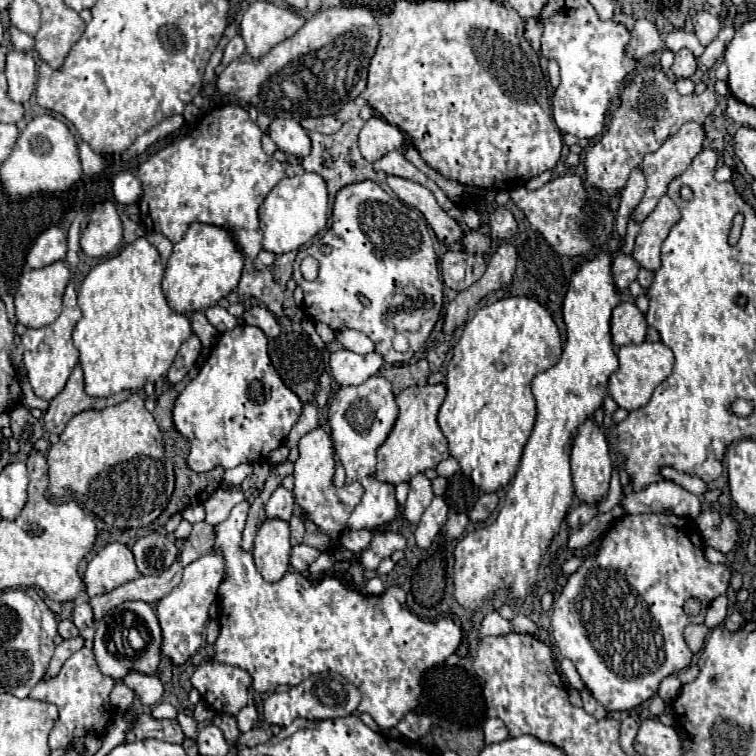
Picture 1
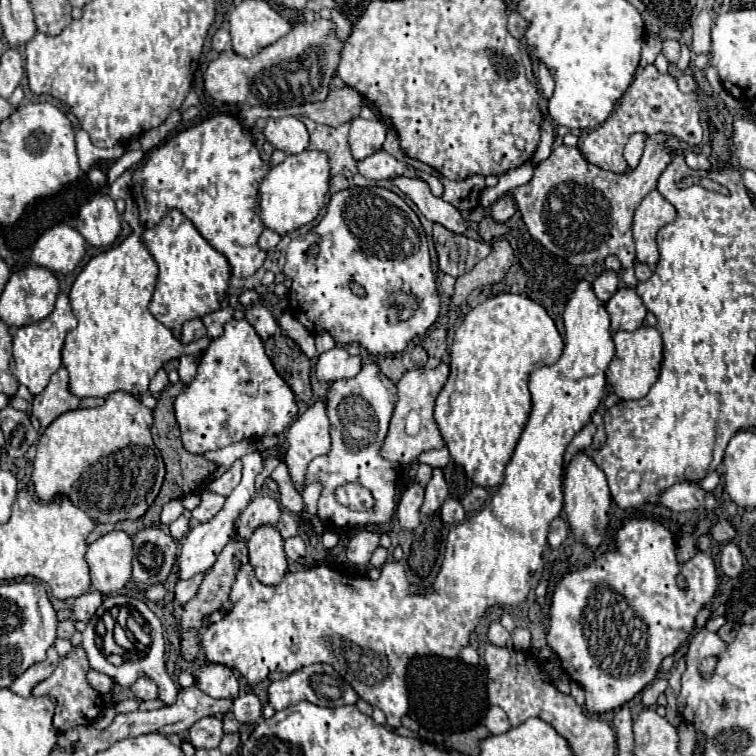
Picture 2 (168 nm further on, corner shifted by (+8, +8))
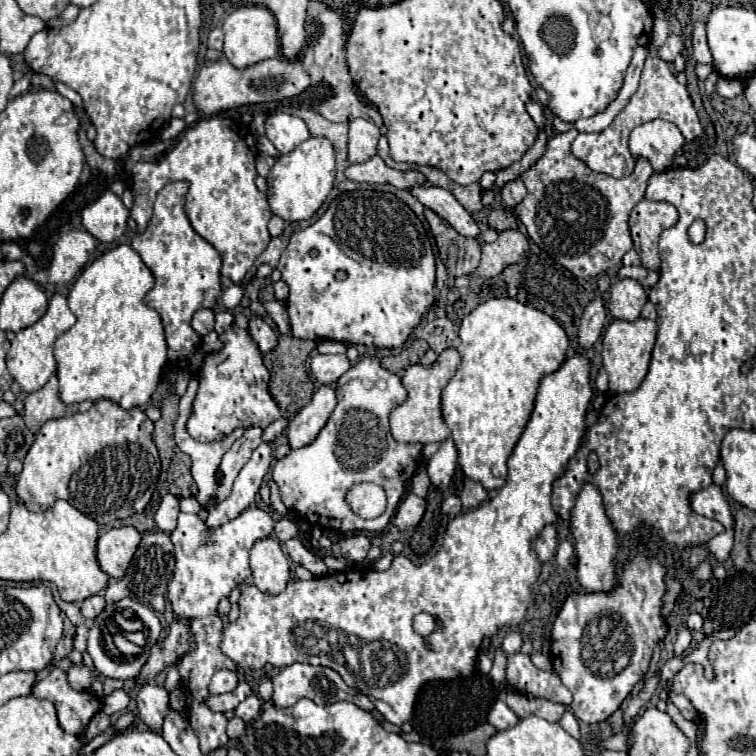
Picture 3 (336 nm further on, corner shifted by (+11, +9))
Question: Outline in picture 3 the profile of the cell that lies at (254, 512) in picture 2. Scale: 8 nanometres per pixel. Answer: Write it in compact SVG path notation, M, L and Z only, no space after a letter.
M250 506L246 508L236 520L216 528L208 530L204 522L196 514L178 514L178 526L170 534L174 542L174 578L168 584L168 600L172 604L172 610L176 616L190 620L190 626L194 630L196 638L196 652L184 656L178 662L178 672L182 676L182 686L192 694L194 704L188 712L188 722L192 730L196 732L200 740L200 750L204 754L226 746L226 716L220 712L212 712L202 702L208 698L208 682L214 676L214 672L222 668L236 670L236 662L232 662L228 656L220 652L220 636L222 636L222 620L216 612L216 606L220 598L228 596L240 582L244 582L250 576L250 564L248 564L248 552L252 544L258 538L270 536L274 530L272 516L258 508Z

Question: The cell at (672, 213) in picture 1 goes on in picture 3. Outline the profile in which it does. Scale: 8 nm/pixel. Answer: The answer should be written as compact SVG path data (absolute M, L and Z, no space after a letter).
M642 198L630 214L630 232L634 249L638 252L642 266L648 270L660 268L658 236L664 228L676 224L678 212L668 202L654 202Z

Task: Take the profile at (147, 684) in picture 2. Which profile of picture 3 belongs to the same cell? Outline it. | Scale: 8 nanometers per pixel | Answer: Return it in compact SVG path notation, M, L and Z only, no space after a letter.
M146 682L136 692L136 704L138 704L138 716L144 724L148 724L154 732L162 728L162 720L170 708L168 692L152 682Z

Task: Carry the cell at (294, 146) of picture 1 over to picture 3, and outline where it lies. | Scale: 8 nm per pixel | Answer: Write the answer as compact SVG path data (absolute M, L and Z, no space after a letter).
M276 112L266 120L266 136L278 152L288 154L292 152L292 148L302 144L306 138L310 138L310 132L304 120L284 112Z

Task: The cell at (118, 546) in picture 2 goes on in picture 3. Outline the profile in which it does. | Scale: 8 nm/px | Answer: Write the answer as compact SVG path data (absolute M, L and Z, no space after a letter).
M110 528L100 534L96 546L96 558L100 570L108 578L120 580L140 544L140 532L136 528Z

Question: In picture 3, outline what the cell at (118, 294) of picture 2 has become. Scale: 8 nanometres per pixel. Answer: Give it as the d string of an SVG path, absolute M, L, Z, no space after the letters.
M120 244L104 252L100 258L96 258L90 266L84 268L68 294L68 306L76 316L76 324L54 344L54 356L58 362L56 376L60 380L60 400L64 400L64 404L80 404L84 400L96 402L100 398L108 398L118 402L122 408L134 408L150 400L154 388L160 382L160 372L168 362L168 348L160 314L144 304L144 296L152 288L152 272L142 262L140 254L128 244Z

